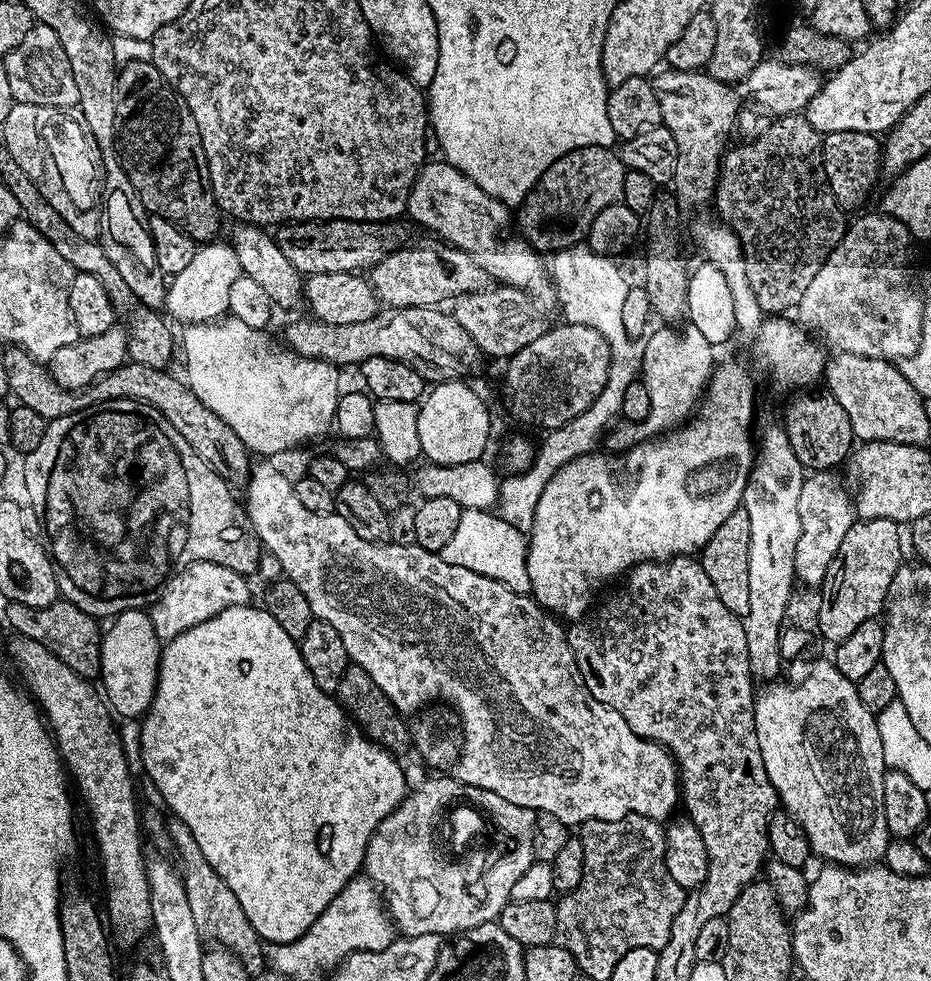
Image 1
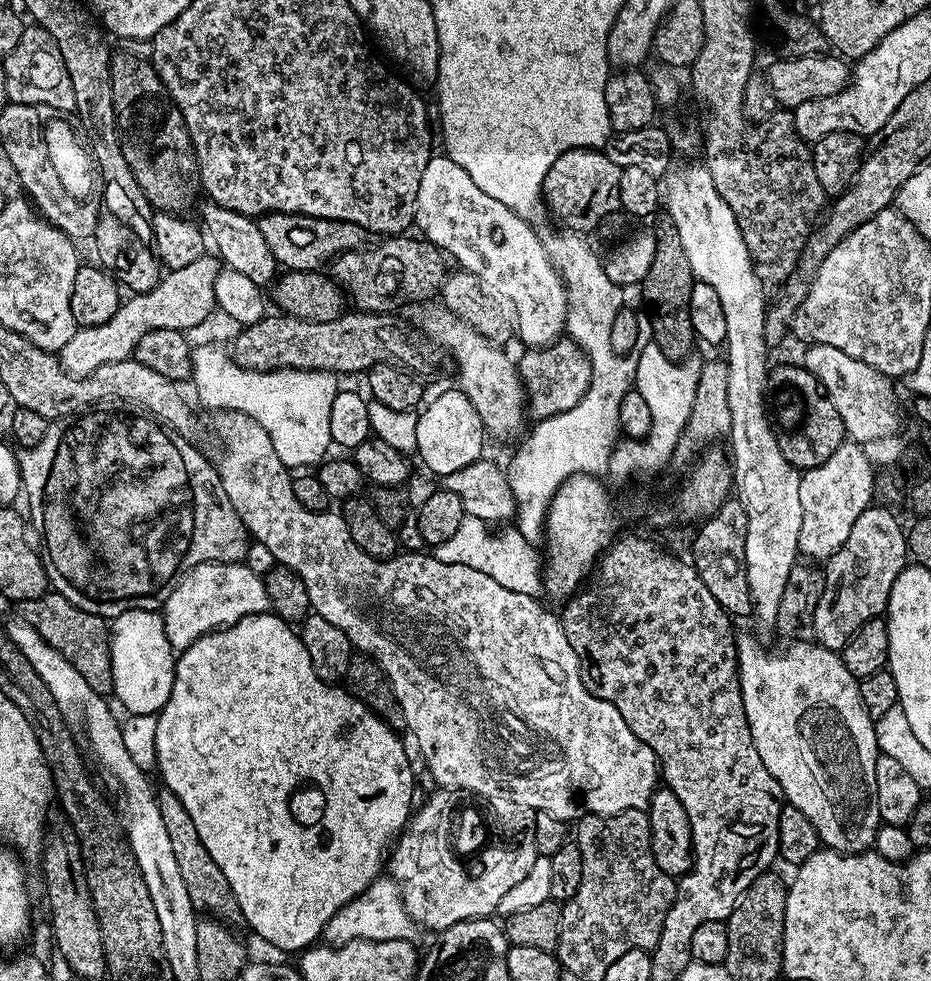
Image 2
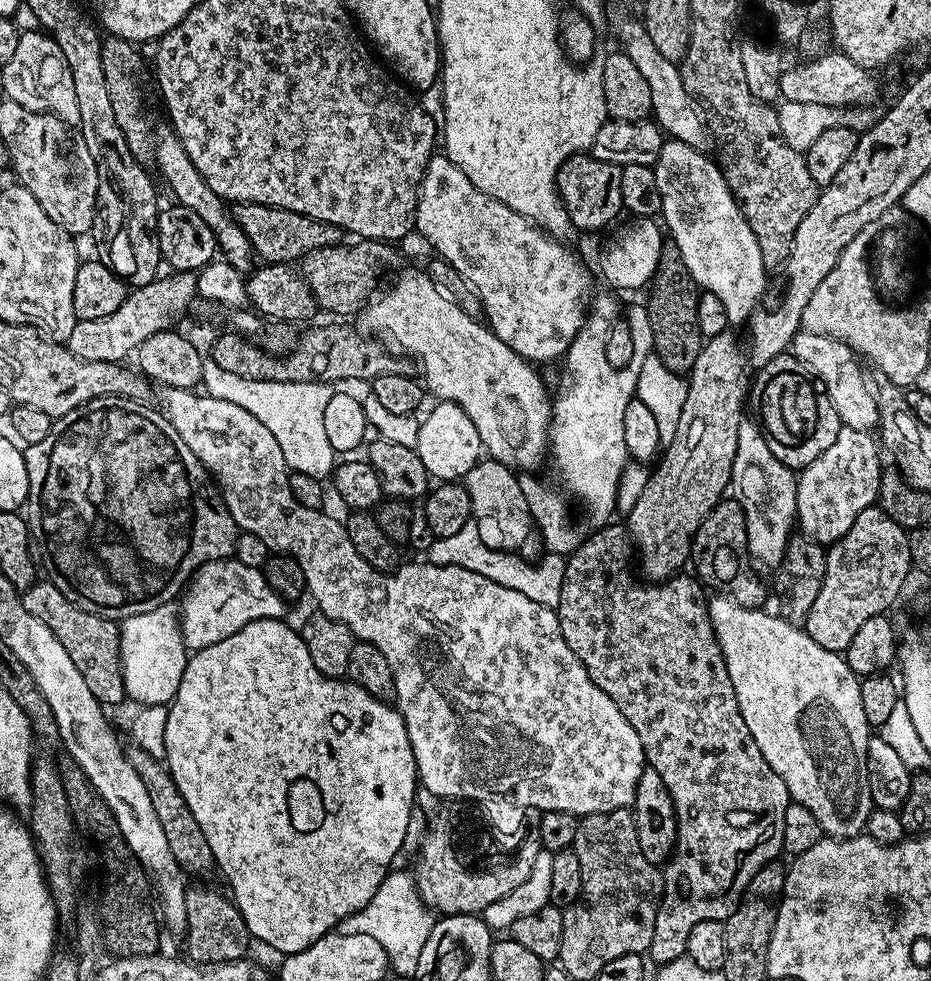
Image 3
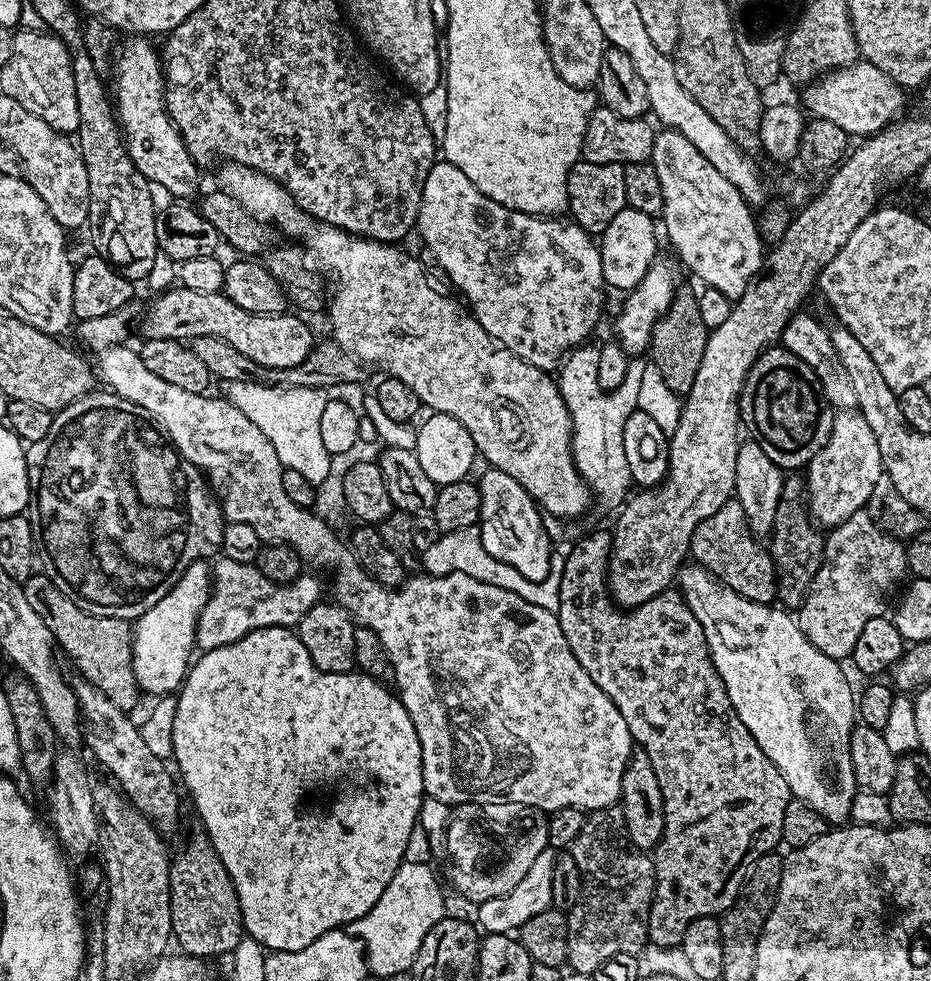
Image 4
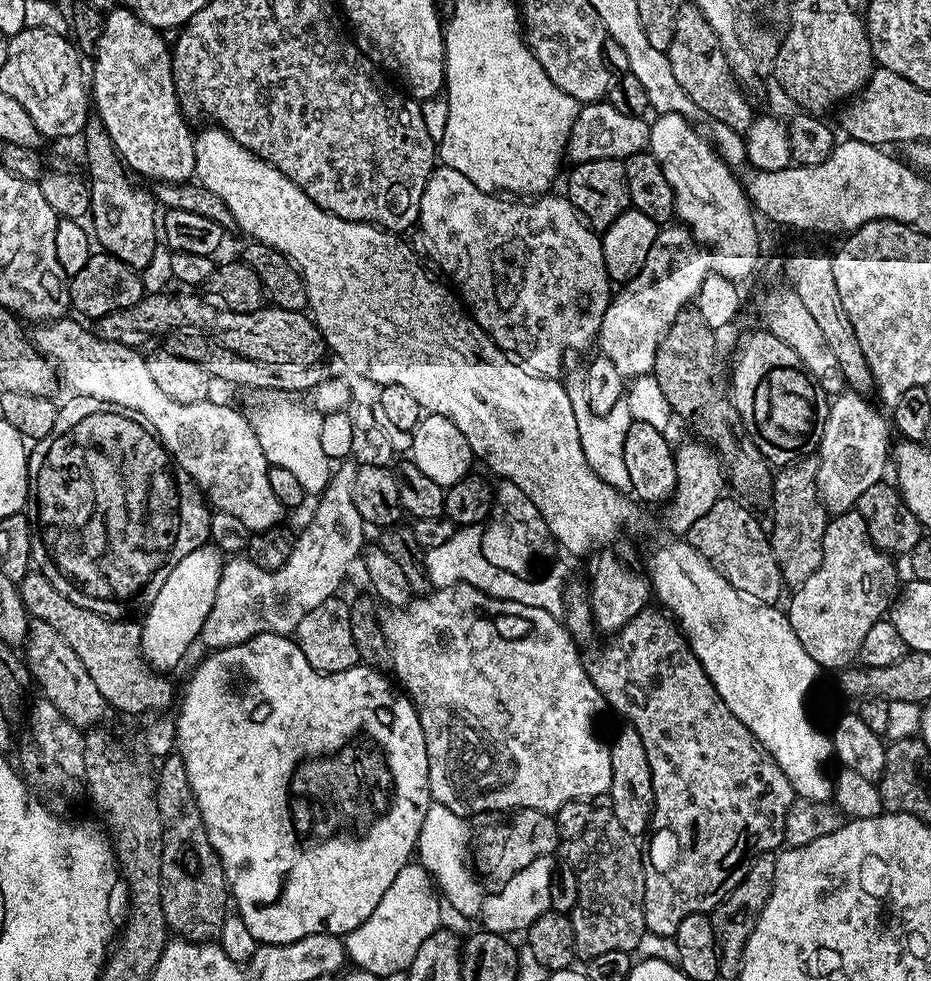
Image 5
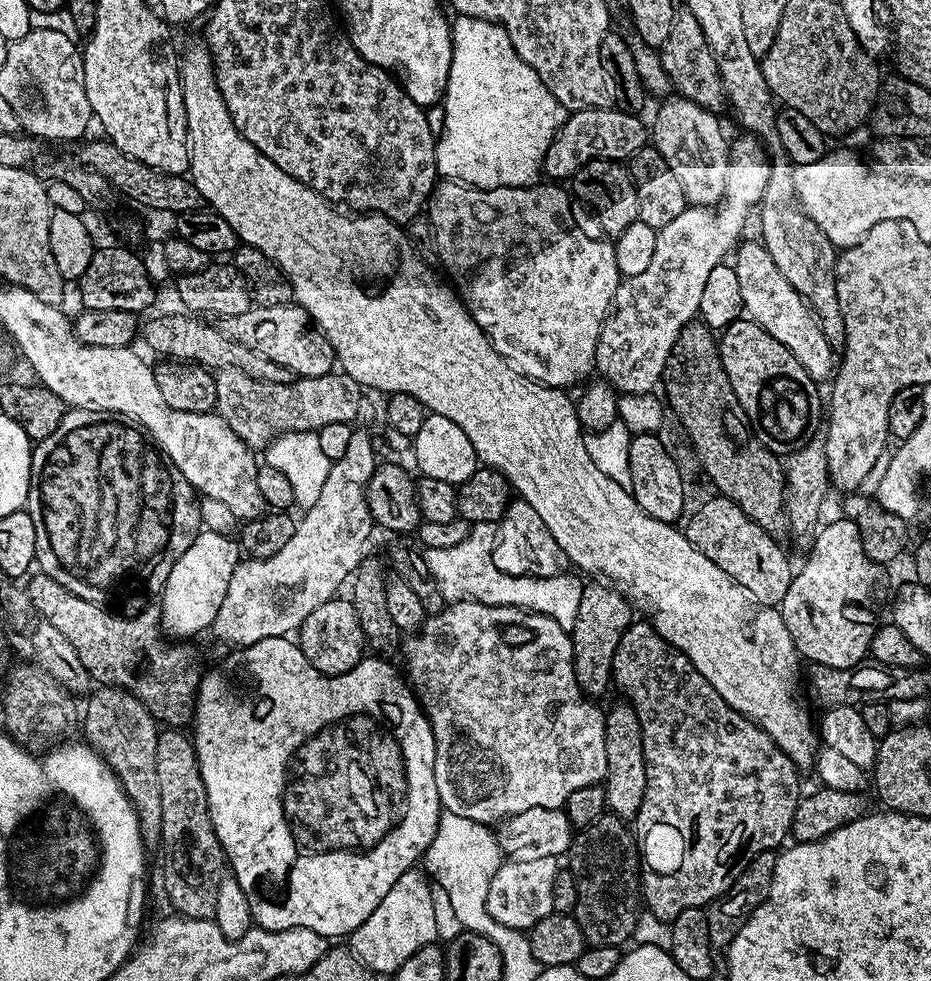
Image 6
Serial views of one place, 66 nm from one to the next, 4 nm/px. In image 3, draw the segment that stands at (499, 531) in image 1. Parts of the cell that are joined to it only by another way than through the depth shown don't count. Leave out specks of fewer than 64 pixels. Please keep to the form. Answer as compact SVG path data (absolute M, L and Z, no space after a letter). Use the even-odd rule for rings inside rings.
M470 522L458 530L458 534L450 534L450 538L435 539L426 553L429 564L442 566L462 566L466 570L474 570L474 574L482 574L482 578L490 578L490 582L498 582L498 586L506 586L510 590L518 590L518 594L526 594L526 598L534 598L542 606L555 609L560 600L562 578L564 577L565 557L545 555L545 560L535 568L527 564L516 552L499 552L497 548L486 546L484 534L475 522Z

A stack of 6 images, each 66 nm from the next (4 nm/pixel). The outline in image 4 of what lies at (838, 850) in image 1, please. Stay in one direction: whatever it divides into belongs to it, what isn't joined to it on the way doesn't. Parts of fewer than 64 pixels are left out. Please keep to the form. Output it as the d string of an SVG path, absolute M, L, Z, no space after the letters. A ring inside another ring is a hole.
M695 562L681 567L678 573L678 588L685 602L690 606L690 610L694 610L694 618L698 618L698 622L706 634L706 642L712 655L712 661L722 678L722 682L726 686L726 694L730 698L738 718L742 718L746 730L750 730L750 734L754 734L754 742L758 742L762 754L766 754L766 758L770 758L770 762L774 762L774 766L780 771L782 778L786 778L786 786L789 793L795 799L806 802L806 806L810 806L810 810L818 810L818 814L822 814L822 818L827 820L829 825L843 825L851 817L852 803L858 791L858 777L854 774L854 762L850 758L850 738L852 737L853 728L858 723L856 715L858 696L854 688L852 692L852 684L848 681L847 674L840 669L843 668L841 661L822 654L822 650L818 650L818 646L811 644L806 638L806 634L802 634L799 623L793 617L791 620L788 617L791 615L783 607L773 606L772 604L759 604L758 602L750 602L746 598L742 598L737 592L720 583L716 577L711 576L705 568L700 567Z

